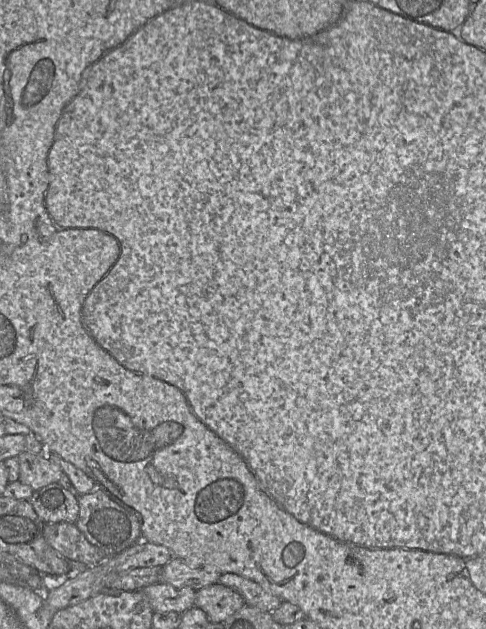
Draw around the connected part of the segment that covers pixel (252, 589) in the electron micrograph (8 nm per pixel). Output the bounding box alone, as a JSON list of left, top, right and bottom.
[217,574,282,612]

